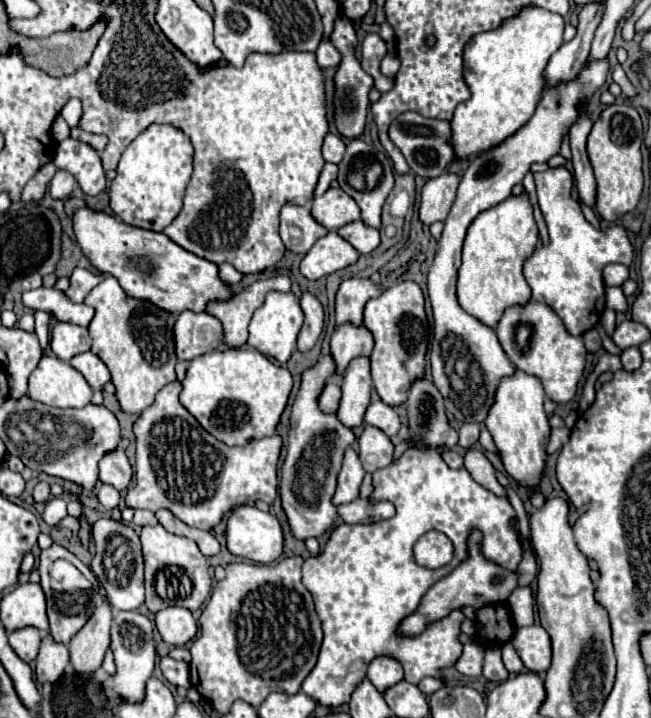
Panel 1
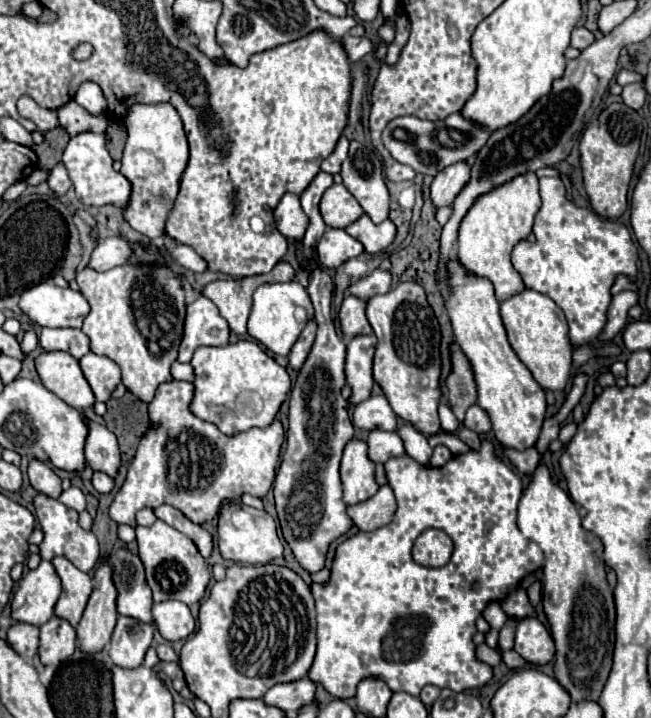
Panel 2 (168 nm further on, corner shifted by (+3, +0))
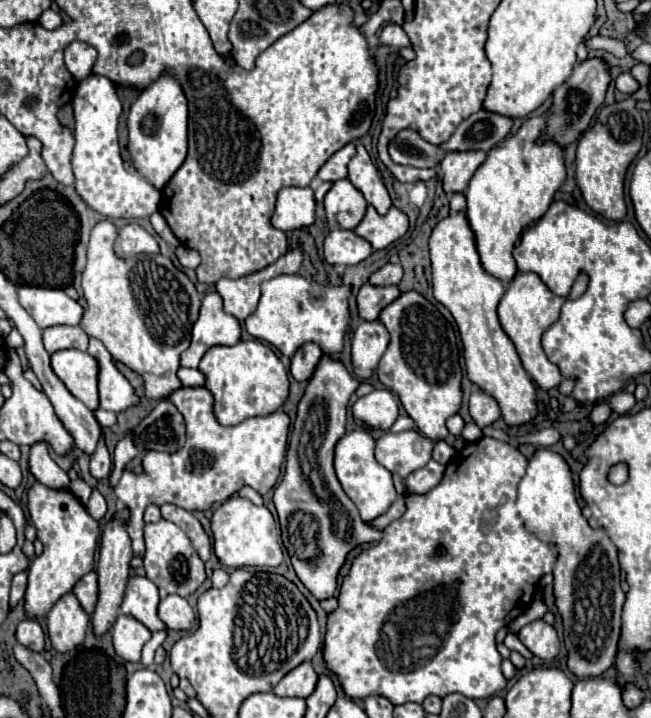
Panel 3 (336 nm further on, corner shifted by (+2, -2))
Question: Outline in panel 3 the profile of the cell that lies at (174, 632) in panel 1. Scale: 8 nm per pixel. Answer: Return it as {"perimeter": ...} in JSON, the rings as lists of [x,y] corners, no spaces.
{"perimeter":[[[169,594],[159,602],[159,618],[169,630],[189,630],[195,624],[193,608],[177,594]]]}

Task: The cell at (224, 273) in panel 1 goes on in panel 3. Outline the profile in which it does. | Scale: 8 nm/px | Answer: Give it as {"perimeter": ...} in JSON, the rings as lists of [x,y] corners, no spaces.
{"perimeter":[[[179,246],[179,248],[177,248],[177,258],[179,258],[179,262],[181,262],[185,268],[197,268],[199,262],[201,262],[199,252],[195,252],[195,250],[187,248],[187,246]]]}

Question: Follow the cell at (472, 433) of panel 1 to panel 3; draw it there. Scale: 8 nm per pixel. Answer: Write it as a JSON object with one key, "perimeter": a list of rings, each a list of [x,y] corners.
{"perimeter":[[[475,390],[471,394],[469,412],[471,412],[471,416],[479,428],[491,426],[501,416],[501,410],[499,410],[499,404],[495,402],[495,398],[485,394],[483,390]]]}

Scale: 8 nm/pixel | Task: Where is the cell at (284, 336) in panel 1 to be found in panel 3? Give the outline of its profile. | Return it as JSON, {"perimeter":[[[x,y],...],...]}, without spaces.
{"perimeter":[[[279,274],[261,284],[261,298],[251,316],[245,320],[245,328],[251,336],[269,342],[283,356],[293,358],[299,346],[313,342],[323,354],[333,356],[343,352],[343,338],[351,324],[349,310],[351,286],[325,286],[315,280],[307,280],[299,274]]]}

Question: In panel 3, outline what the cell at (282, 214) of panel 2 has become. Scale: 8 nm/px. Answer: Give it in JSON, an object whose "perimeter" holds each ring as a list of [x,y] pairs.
{"perimeter":[[[289,186],[279,190],[277,208],[271,224],[283,232],[311,226],[315,222],[315,198],[309,186],[297,188]]]}

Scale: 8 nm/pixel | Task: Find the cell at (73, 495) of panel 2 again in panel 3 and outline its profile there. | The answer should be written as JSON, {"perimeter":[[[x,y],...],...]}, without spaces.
{"perimeter":[[[75,478],[75,480],[71,480],[69,490],[71,490],[83,504],[87,504],[87,500],[89,500],[89,496],[91,496],[91,486],[89,486],[83,478]]]}

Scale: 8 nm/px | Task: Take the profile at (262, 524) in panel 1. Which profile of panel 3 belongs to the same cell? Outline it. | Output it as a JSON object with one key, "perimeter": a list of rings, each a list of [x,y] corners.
{"perimeter":[[[233,494],[229,500],[213,510],[211,532],[215,556],[223,568],[275,568],[283,562],[281,534],[275,526],[271,512],[265,506],[255,506],[251,500],[241,498],[239,494]]]}

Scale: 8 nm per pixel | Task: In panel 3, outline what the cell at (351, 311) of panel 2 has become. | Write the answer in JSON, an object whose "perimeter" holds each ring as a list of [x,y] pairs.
{"perimeter":[[[373,284],[361,286],[357,294],[359,318],[375,320],[385,306],[389,306],[393,300],[399,298],[399,294],[401,294],[399,286],[373,286]]]}

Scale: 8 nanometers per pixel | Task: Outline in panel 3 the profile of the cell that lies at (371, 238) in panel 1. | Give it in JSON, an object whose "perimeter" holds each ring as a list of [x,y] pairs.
{"perimeter":[[[369,206],[365,218],[355,228],[355,234],[359,234],[361,238],[367,238],[371,242],[373,250],[381,250],[381,248],[389,246],[391,242],[399,240],[407,232],[407,228],[409,228],[409,218],[399,208],[391,206],[389,212],[385,216],[381,216],[381,214],[377,214],[377,210],[373,206]]]}

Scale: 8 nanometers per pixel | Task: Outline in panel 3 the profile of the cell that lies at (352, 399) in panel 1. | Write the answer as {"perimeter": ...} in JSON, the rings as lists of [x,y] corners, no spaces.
{"perimeter":[[[361,320],[351,340],[353,368],[359,378],[369,378],[389,344],[389,332],[379,320]]]}

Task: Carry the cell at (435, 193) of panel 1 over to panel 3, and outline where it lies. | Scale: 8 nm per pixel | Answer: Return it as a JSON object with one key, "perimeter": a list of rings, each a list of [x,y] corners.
{"perimeter":[[[483,150],[447,152],[439,164],[443,170],[443,190],[447,194],[465,192],[465,188],[469,186],[469,180],[473,178],[475,170],[483,164],[485,156],[487,154]]]}

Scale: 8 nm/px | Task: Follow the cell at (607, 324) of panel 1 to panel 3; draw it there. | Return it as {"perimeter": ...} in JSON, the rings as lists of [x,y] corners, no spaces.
{"perimeter":[[[605,402],[597,404],[597,406],[589,412],[589,420],[595,422],[595,424],[605,424],[605,422],[609,420],[609,416],[611,416],[611,408],[609,408]]]}

